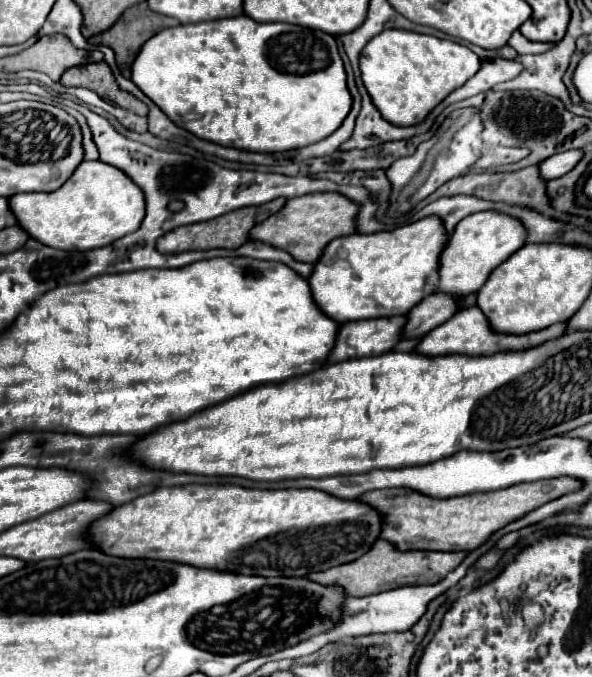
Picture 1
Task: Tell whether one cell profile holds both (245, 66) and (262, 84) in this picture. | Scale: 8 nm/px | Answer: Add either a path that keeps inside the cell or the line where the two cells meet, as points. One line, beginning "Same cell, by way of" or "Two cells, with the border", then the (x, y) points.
Same cell, by way of (256, 72)

